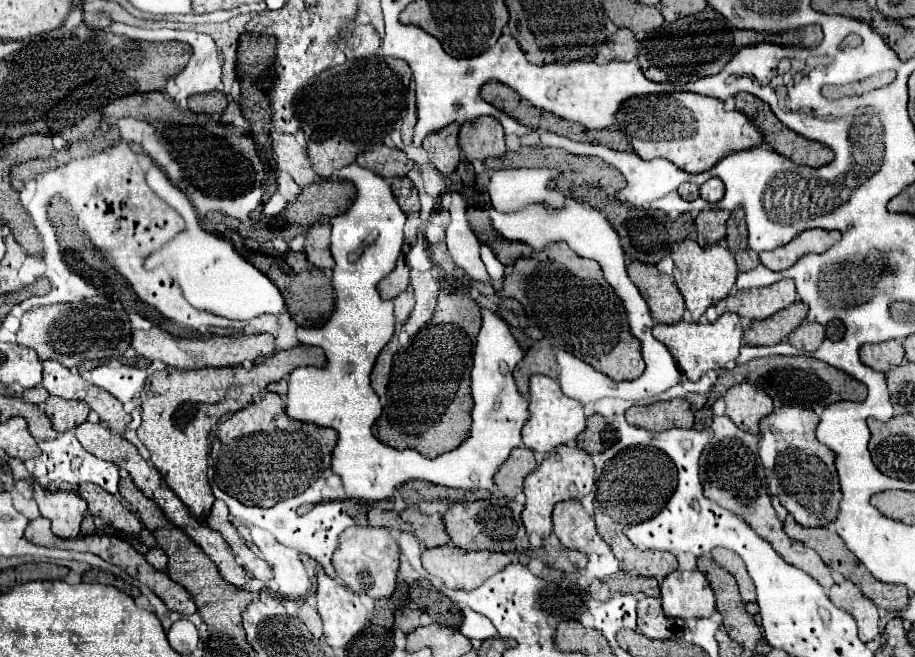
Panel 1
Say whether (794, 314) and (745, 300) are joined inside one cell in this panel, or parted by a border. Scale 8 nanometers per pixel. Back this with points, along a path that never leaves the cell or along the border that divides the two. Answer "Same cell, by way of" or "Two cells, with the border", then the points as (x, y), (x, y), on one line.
Two cells, with the border (753, 320), (768, 319), (771, 315), (778, 313), (781, 309), (785, 309), (785, 307), (796, 303), (796, 300), (798, 300)

